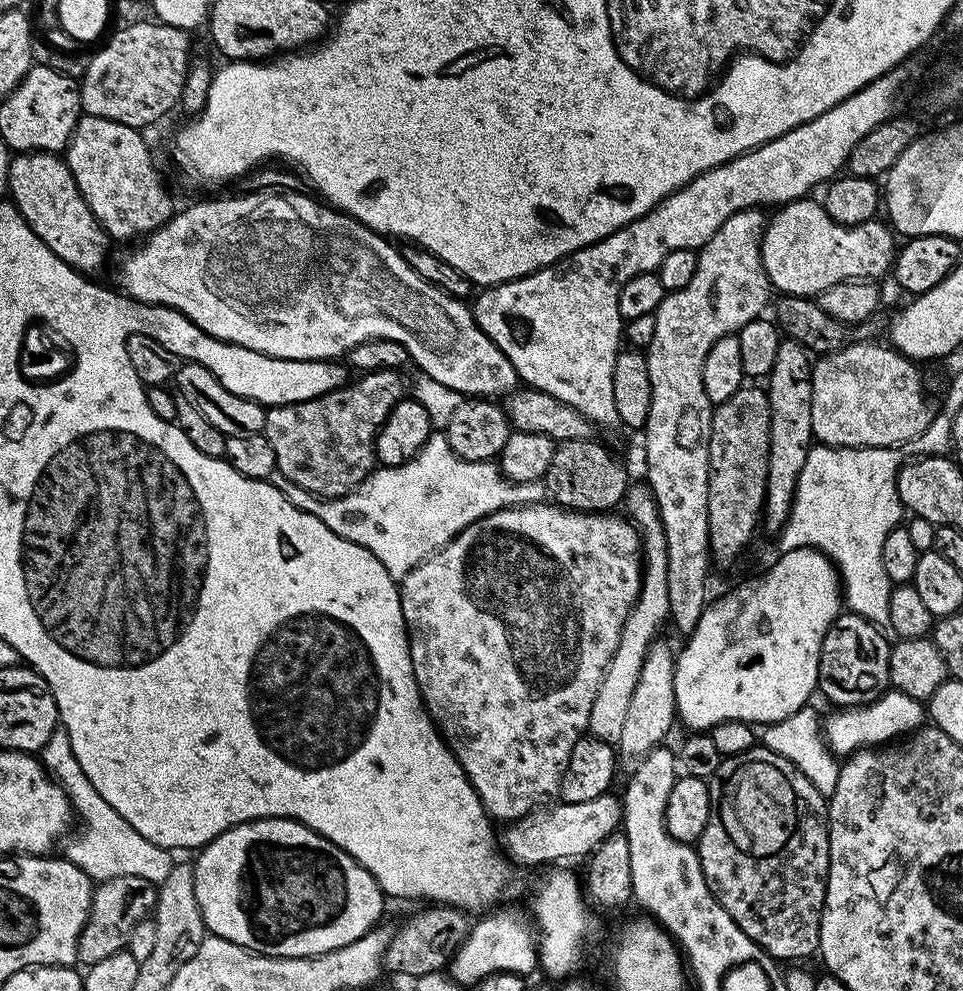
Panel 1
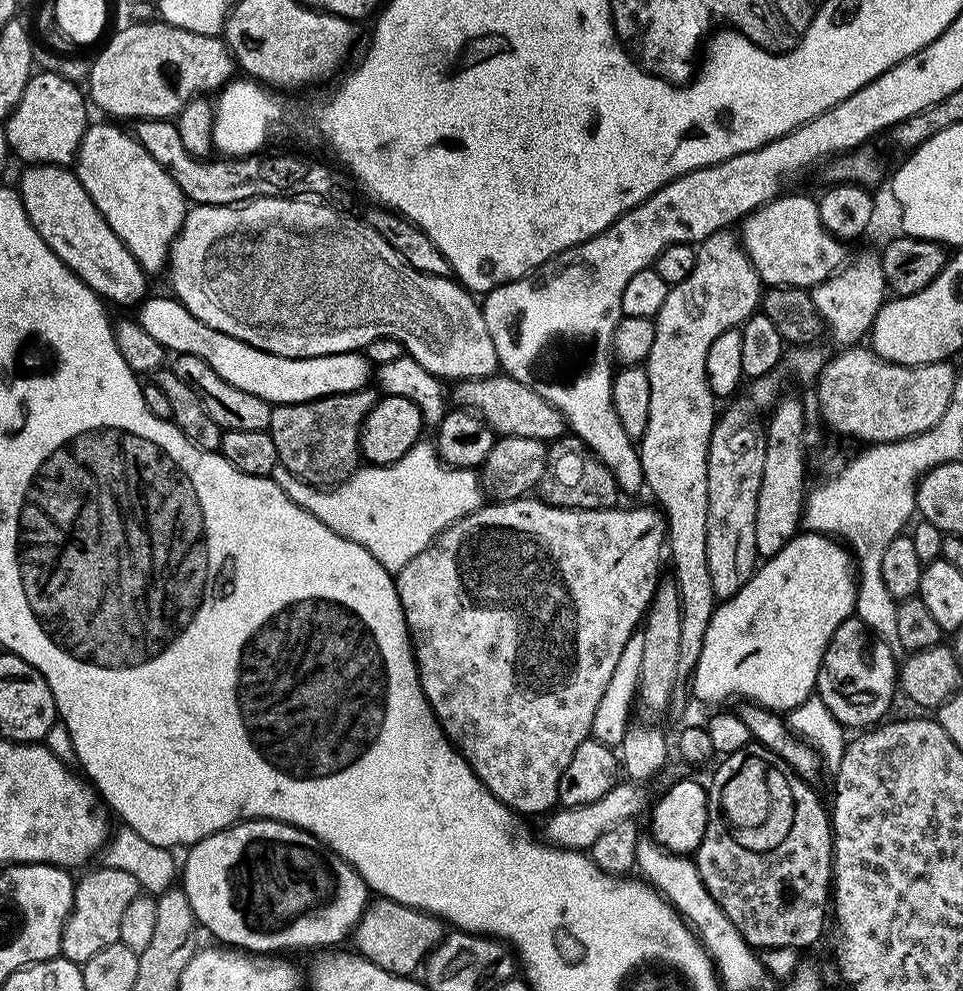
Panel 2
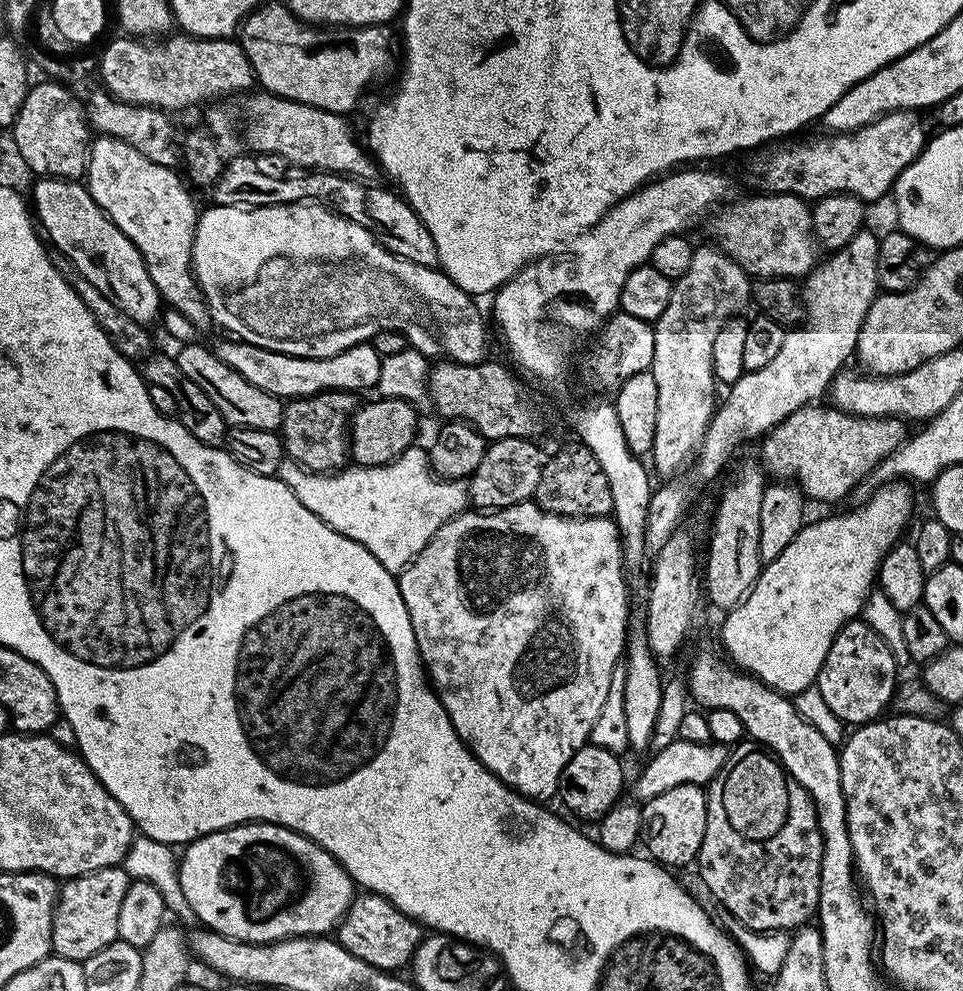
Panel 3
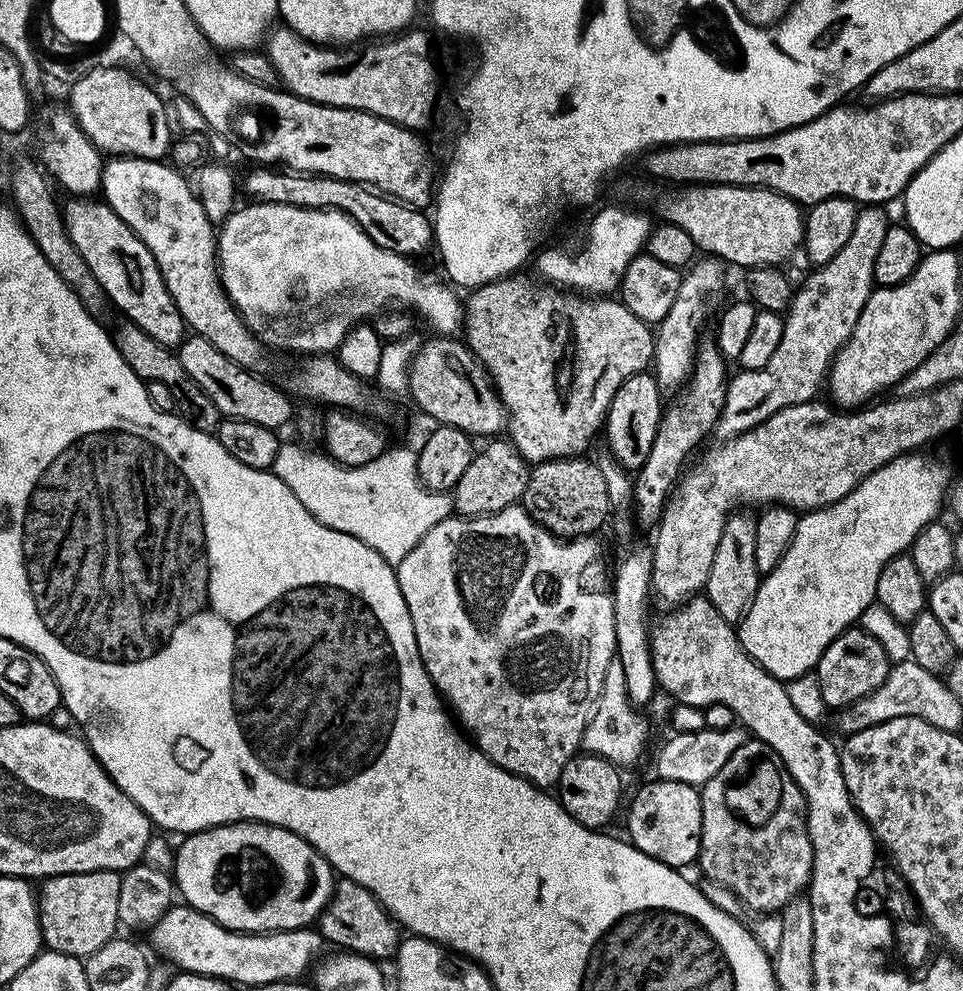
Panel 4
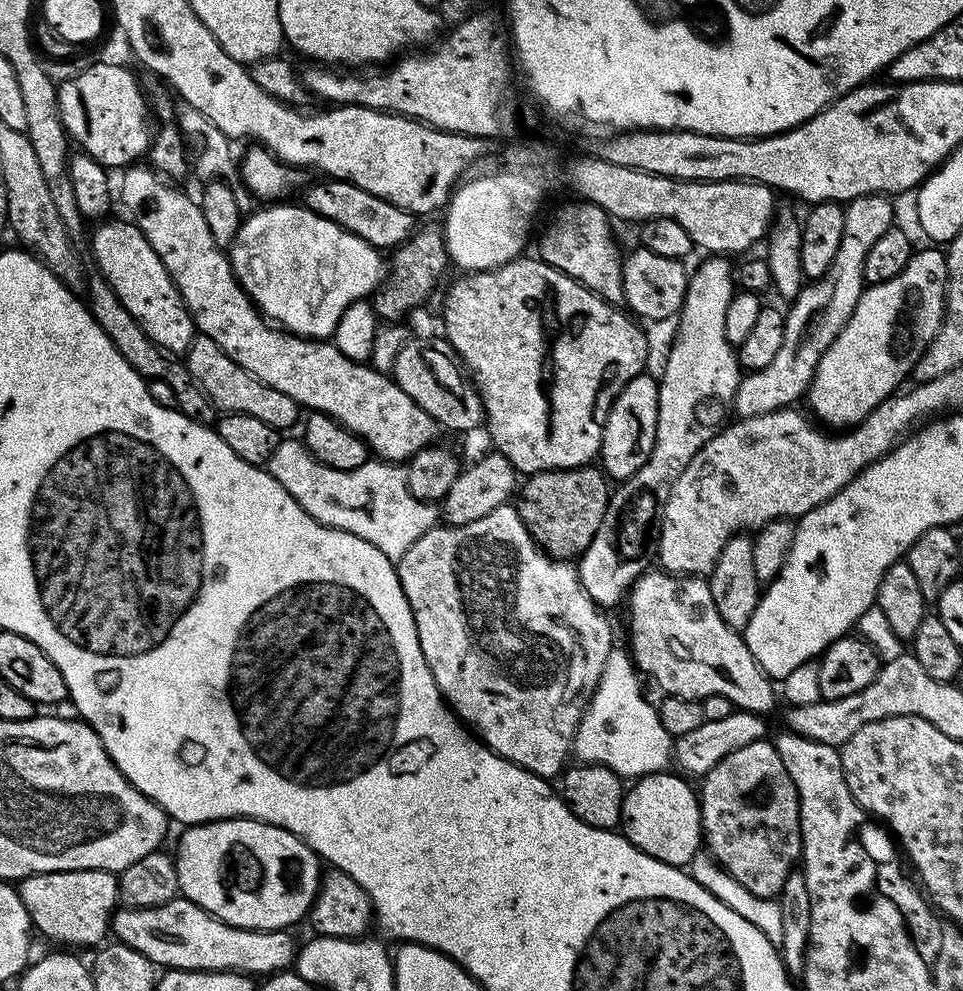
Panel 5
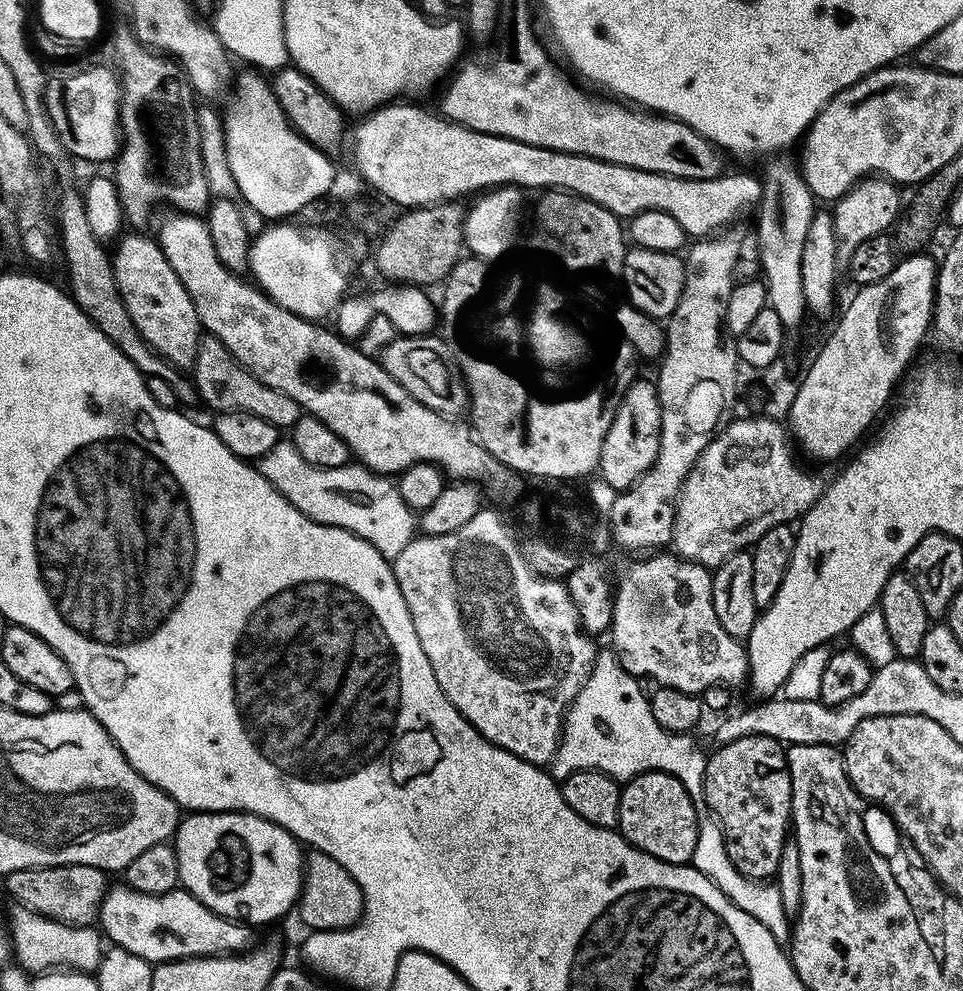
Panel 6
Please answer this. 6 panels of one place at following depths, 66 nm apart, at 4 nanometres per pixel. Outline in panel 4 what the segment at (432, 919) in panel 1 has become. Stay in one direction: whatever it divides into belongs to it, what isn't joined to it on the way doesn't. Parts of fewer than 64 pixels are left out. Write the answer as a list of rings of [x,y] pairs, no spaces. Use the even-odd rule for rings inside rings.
[[[340,878],[335,881],[332,898],[323,913],[323,920],[324,925],[319,926],[318,932],[325,941],[337,944],[337,949],[384,962],[387,956],[388,959],[395,957],[396,950],[400,947],[402,932],[396,921],[389,916],[373,892],[353,880]]]

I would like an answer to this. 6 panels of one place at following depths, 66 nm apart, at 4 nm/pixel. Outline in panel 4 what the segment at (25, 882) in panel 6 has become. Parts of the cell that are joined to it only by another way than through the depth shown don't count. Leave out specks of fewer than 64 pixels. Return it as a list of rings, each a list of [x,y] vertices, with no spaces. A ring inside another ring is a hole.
[[[107,870],[49,876],[38,888],[38,915],[42,940],[51,951],[87,958],[117,935],[120,876]]]

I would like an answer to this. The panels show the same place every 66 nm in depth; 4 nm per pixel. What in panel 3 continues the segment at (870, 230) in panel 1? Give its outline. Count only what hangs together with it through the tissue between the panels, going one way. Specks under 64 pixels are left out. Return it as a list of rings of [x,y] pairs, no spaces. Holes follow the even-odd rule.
[[[752,194],[745,200],[733,199],[711,213],[713,241],[718,242],[731,260],[738,262],[742,270],[752,278],[804,278],[818,263],[818,245],[812,229],[812,210],[798,196],[783,194]]]

